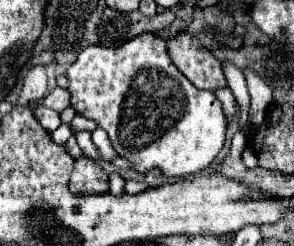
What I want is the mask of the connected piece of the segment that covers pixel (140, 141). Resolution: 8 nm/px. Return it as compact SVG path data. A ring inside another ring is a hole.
M138 34L124 46L88 46L80 52L78 60L68 68L68 92L70 106L78 116L94 120L110 136L112 148L124 160L128 160L130 170L146 174L158 168L170 178L190 178L204 172L210 162L218 156L224 144L226 118L220 100L214 92L198 90L172 62L166 42L156 34Z

